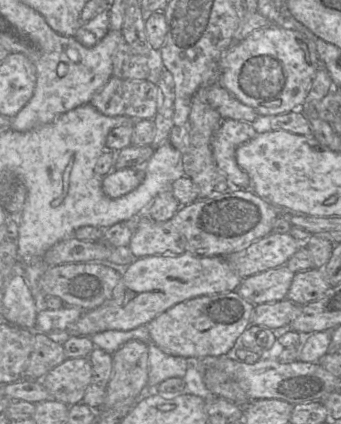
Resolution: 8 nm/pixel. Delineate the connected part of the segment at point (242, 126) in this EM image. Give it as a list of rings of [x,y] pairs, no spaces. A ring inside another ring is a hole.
[[[223,119],[212,137],[211,148],[216,165],[234,188],[250,188],[250,178],[238,166],[235,151],[257,134],[246,121]]]

